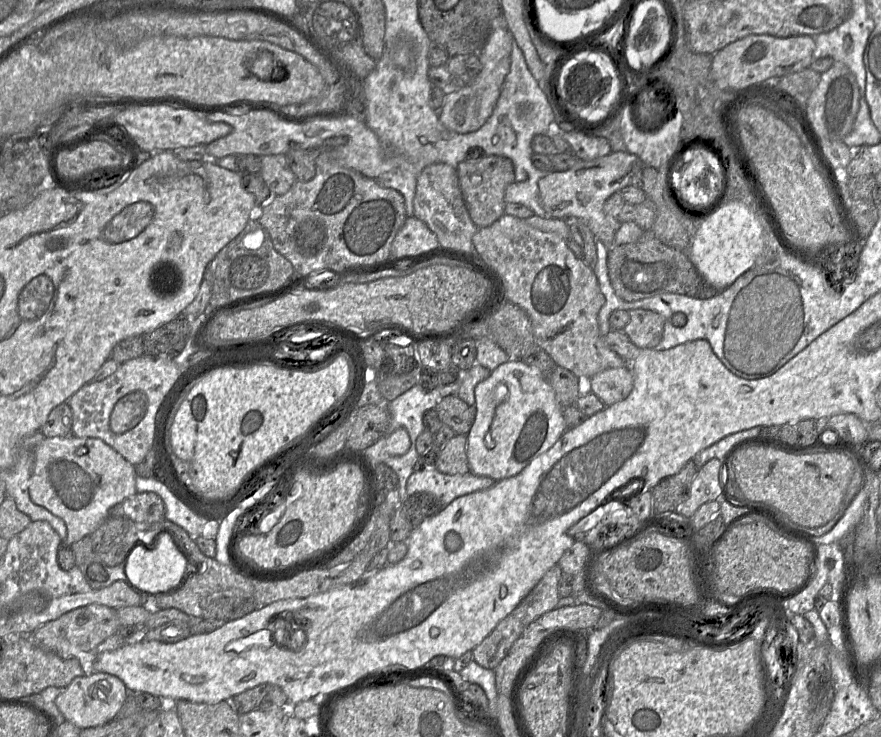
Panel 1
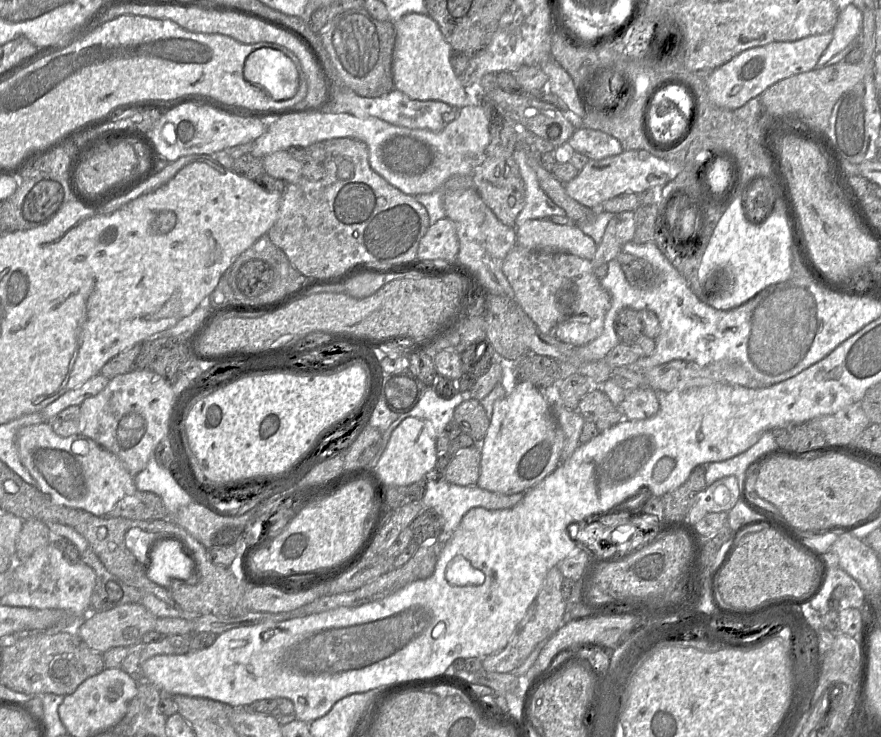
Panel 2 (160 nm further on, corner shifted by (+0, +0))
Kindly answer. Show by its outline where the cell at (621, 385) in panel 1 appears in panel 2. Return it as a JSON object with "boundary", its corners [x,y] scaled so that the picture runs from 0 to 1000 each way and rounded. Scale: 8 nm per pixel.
{"boundary":[[[739,525],[712,529],[701,552],[713,570],[730,570],[742,564],[749,554],[747,532]]]}

